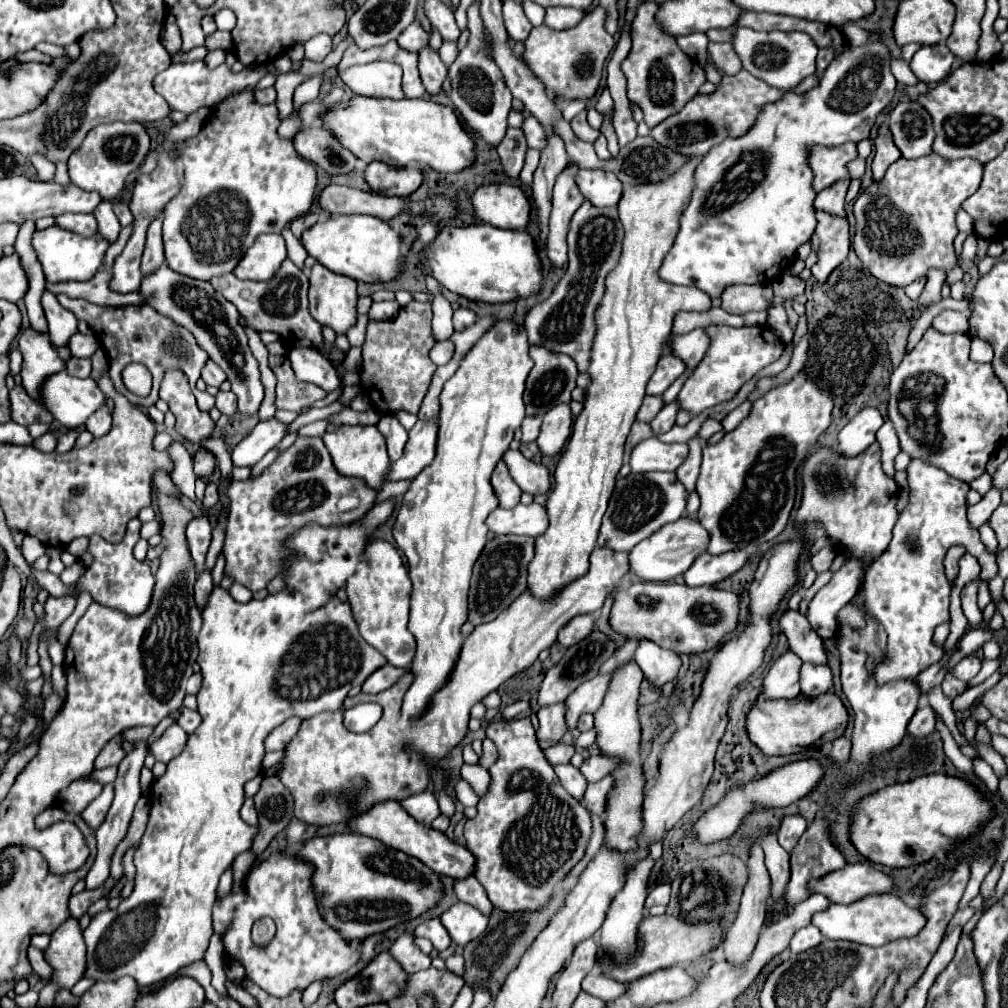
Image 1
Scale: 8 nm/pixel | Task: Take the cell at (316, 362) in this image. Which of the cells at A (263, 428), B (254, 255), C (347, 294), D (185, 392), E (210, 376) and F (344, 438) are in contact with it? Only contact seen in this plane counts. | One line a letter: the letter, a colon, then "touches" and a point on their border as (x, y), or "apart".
A: apart
B: apart
C: apart
D: apart
E: apart
F: apart

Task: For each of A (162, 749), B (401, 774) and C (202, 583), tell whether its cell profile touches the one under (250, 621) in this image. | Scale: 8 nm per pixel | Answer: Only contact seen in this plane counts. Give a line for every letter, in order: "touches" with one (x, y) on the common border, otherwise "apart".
A: touches (181, 751)
B: touches (327, 710)
C: touches (207, 597)

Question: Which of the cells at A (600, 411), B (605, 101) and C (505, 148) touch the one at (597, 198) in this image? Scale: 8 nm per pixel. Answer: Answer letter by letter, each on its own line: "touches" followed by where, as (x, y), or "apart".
A: touches (621, 197)
B: apart
C: apart

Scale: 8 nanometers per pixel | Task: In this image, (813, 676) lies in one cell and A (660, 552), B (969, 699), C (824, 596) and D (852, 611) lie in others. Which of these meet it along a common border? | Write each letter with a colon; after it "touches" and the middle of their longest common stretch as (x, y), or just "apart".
A: apart
B: apart
C: apart
D: apart

